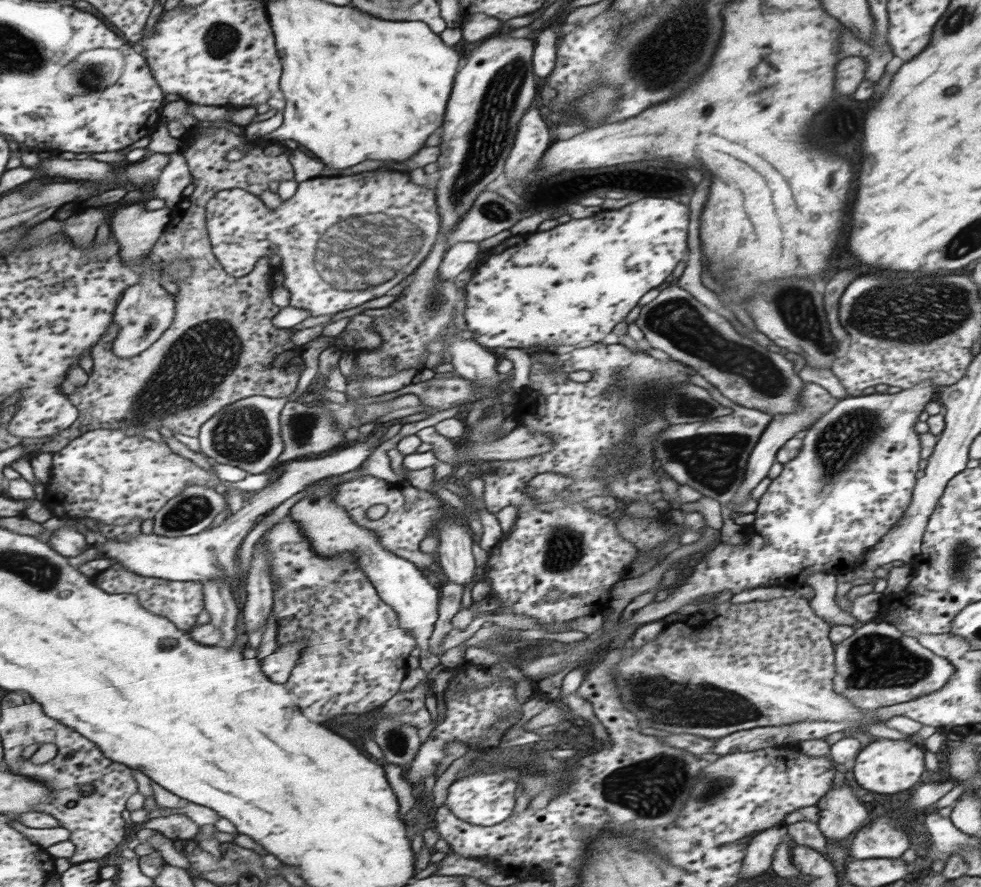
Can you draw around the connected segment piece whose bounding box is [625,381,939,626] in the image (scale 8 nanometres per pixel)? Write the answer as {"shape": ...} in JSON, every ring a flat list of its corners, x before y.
{"shape":[[921,381,918,385,911,386,906,390,901,390,897,394,869,394,868,396,860,395,859,397,845,397,838,401,833,408,829,409,827,413,823,414,817,422,804,431,801,435,802,449,799,450,797,457,790,462,783,465,783,469,779,475,771,479,766,492,758,499,757,506,753,512,754,522,751,528,745,529,746,543,743,542,738,545,730,545,719,542,710,552,708,552,695,566,689,577,684,580,675,589,675,591,666,596,666,598,659,602,651,601,649,604,637,609,635,613,629,615,629,619,625,619,625,626,640,626,645,623,663,619,667,614,679,612,681,608,687,609,687,604,695,606,699,602,709,601,721,592,721,590,729,590,731,594,737,594,742,590,749,590,749,588,757,588,757,586,783,586,783,588,798,588,806,583,807,575,811,573,827,573,827,574,841,574,845,570,841,570,841,556,843,556,843,564,853,568,855,566,855,558,863,558,866,556,875,544,891,529,895,523,902,518,903,513,906,512,910,506,912,496,914,494,914,486,917,484,915,480,915,472,917,472,917,462,919,462,919,435,915,430,915,425,918,423,918,416,926,405,931,401,931,396,938,392,938,388,931,383,931,381]]}

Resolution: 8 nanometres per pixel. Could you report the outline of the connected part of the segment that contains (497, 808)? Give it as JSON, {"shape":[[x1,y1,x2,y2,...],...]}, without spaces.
{"shape":[[495,766,495,772,464,775,453,781,448,786,444,805,451,810,451,814,475,827,497,825,512,814,516,785,515,781,507,778,507,774,503,774,499,766]]}

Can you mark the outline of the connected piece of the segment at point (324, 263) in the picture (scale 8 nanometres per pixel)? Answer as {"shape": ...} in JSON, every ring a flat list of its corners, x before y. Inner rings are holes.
{"shape":[[383,170,383,172,361,172,357,176,331,176,331,177,315,177,302,182,298,186,297,192,289,199,282,201,277,208,271,208,259,195,242,189,232,189,217,193,207,205,207,232,210,236,214,253,219,262,222,262,225,270,231,276,241,278,247,276,254,271,255,266,263,258,273,258,275,250,273,246,277,246,277,254,280,257,281,270,285,276,284,287,291,294,290,305,295,308,304,308,311,311,311,316,327,316,327,314,335,314,343,312,343,310,351,310,357,308,363,302,373,300,373,298,383,298,383,294,395,294,395,290,399,290,399,286,403,286,403,282,407,282,407,278,411,278,411,274,415,274,415,270,419,268,422,261,425,261,427,254,434,246,434,242,438,240,438,233,441,232,441,216,437,214,437,205,435,204,435,193,433,189,419,186,419,182,415,182,415,178,411,178,409,172,391,172]]}

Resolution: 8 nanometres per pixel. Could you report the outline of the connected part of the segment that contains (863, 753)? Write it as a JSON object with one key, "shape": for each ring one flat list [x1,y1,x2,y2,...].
{"shape":[[877,739,859,749,855,756,854,766,851,772,855,776,855,782,869,792,877,794,895,794,901,790,911,788,915,782,919,782,925,766,923,766,923,752,913,746,909,740]]}

